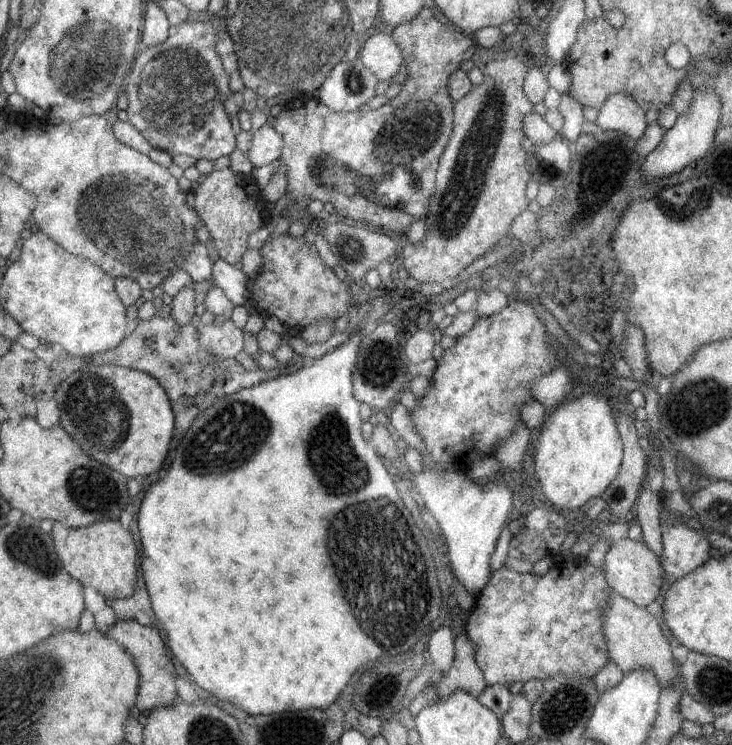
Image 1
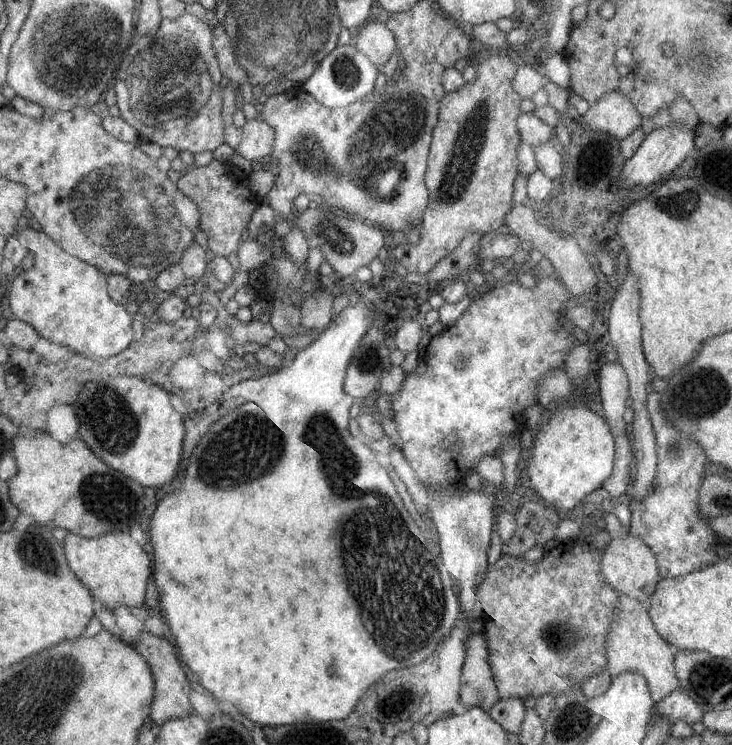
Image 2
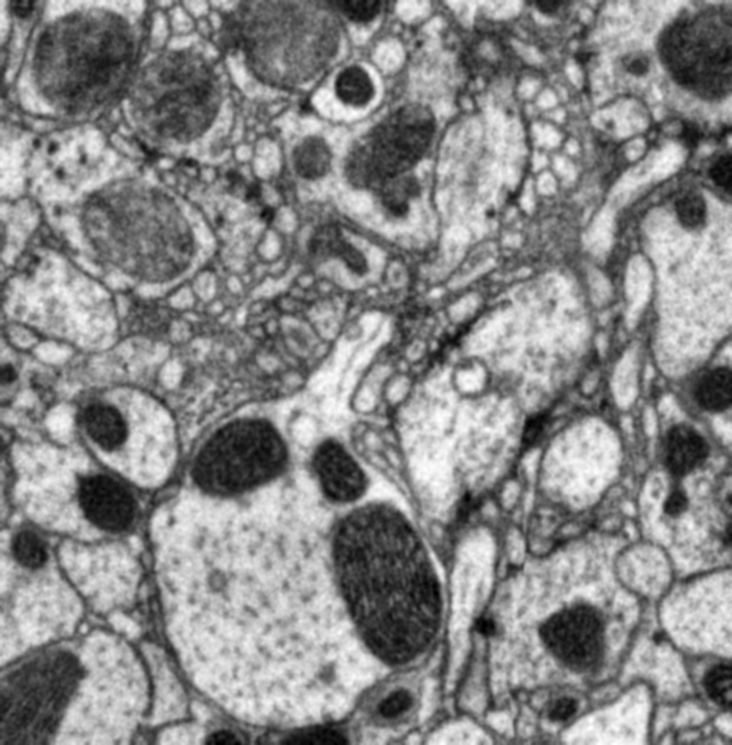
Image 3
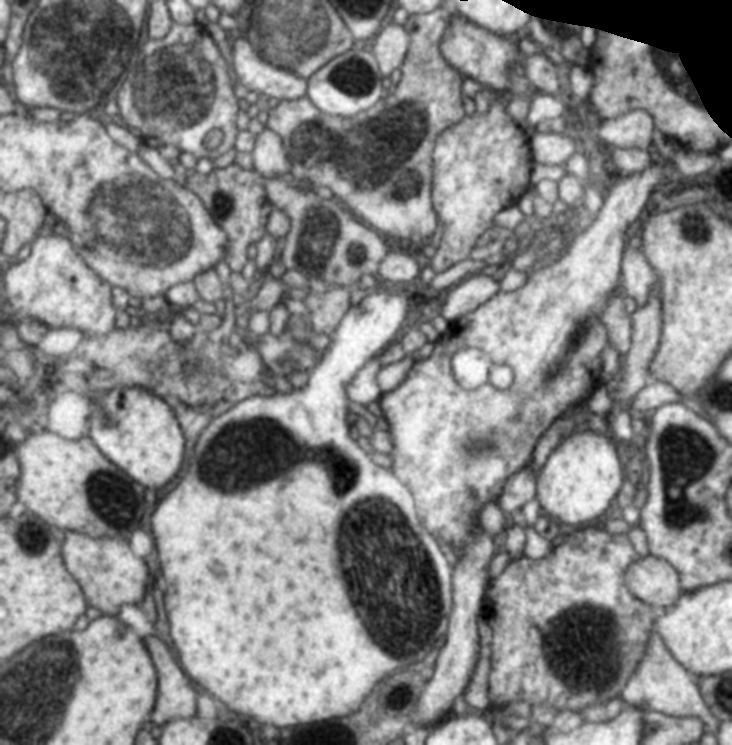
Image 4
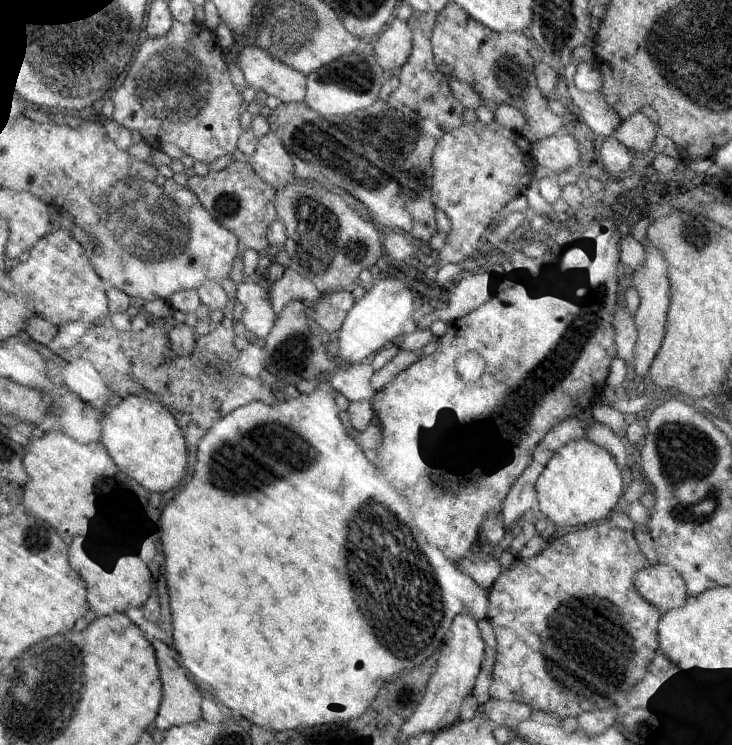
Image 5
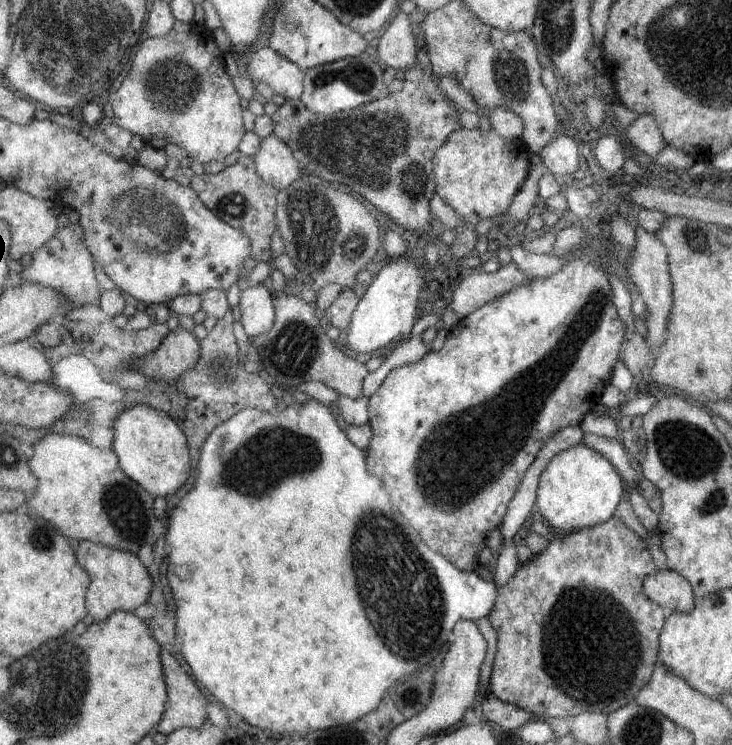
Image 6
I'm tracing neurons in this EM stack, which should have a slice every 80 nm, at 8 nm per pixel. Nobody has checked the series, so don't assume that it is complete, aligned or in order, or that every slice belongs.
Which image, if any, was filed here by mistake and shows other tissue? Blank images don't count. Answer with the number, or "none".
none

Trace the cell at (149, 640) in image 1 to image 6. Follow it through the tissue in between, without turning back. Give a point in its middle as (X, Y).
(186, 707)

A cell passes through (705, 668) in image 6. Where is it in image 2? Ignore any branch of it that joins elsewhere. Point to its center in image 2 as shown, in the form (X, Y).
(707, 611)

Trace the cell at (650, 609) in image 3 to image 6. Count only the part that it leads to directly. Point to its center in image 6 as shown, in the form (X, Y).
(712, 725)

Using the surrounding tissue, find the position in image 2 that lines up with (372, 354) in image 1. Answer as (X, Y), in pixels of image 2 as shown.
(363, 347)

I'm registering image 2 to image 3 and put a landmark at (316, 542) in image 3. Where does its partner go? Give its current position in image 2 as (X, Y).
(325, 541)

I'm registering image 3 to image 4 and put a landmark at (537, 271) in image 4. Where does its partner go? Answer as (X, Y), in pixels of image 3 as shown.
(537, 263)

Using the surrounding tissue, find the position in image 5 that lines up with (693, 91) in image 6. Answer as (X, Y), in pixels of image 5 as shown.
(693, 91)

